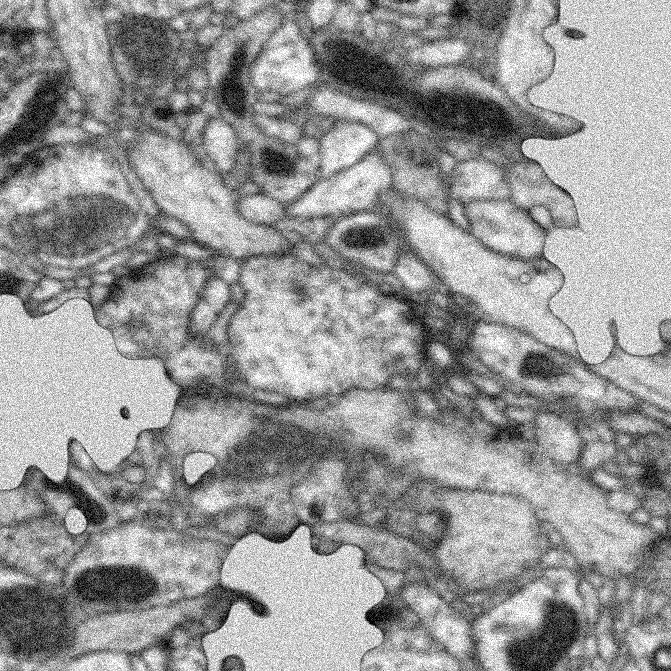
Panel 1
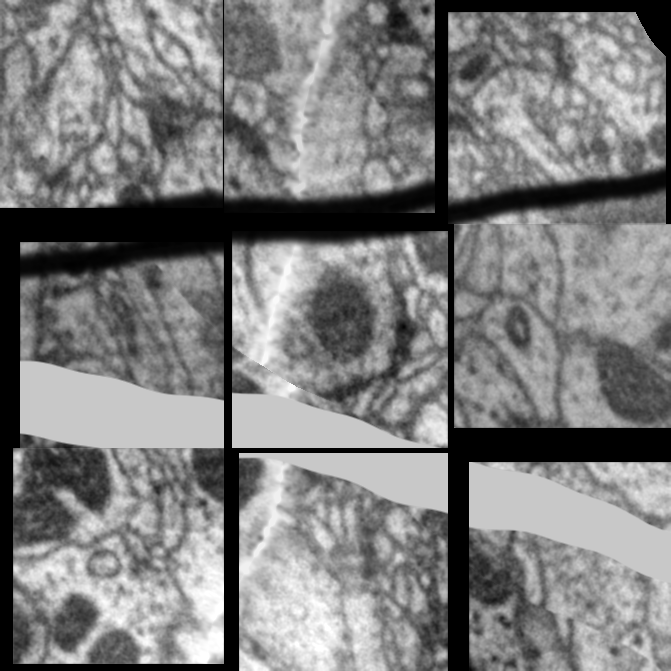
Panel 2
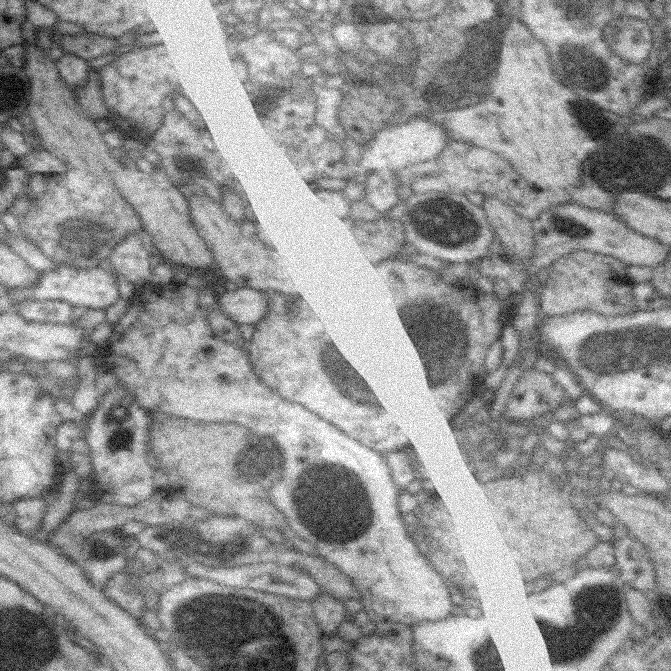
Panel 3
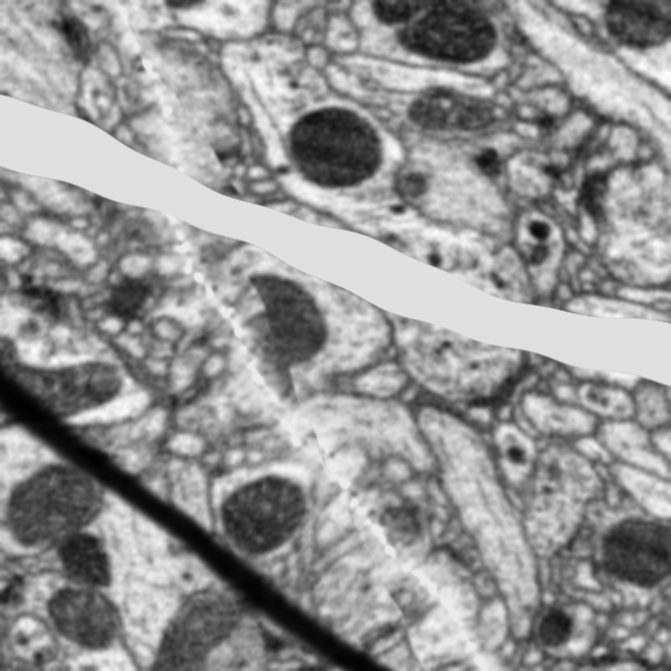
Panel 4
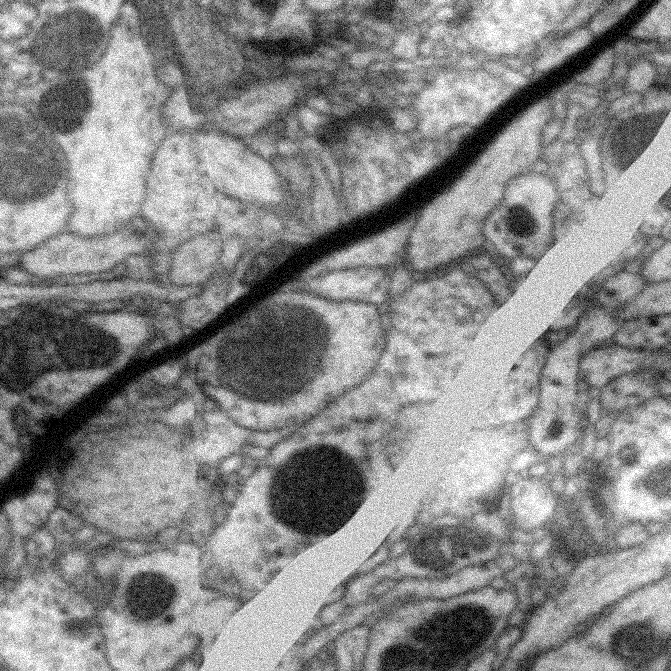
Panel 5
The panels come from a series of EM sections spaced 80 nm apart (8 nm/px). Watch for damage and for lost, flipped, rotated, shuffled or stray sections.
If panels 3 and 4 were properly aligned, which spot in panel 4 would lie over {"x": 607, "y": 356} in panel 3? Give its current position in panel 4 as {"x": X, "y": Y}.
{"x": 96, "y": 380}

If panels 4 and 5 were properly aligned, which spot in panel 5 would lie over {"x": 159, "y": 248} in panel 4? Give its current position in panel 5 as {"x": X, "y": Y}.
{"x": 119, "y": 421}

